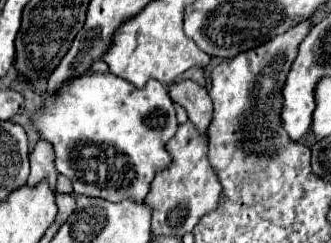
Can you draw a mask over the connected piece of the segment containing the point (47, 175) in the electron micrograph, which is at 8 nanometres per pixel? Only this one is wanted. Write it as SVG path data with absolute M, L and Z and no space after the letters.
M40 139L32 153L30 153L30 175L28 175L28 185L36 185L42 179L48 181L50 189L54 189L56 185L56 167L54 167L54 149L48 141Z

